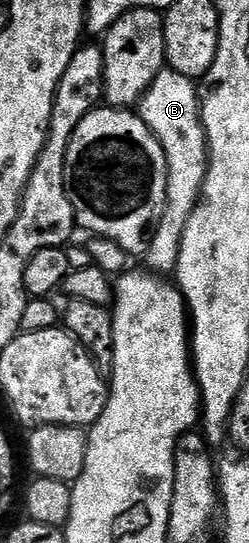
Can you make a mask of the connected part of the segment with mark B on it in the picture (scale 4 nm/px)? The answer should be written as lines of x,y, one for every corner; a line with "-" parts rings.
170,70
159,72
139,101
137,115
149,126
149,130
153,130
167,159
167,209
150,237
145,253
146,267
155,274
171,274
177,266
185,226
199,195
203,193
203,183
207,177
207,135
203,129
200,89
196,81
185,78
185,74

